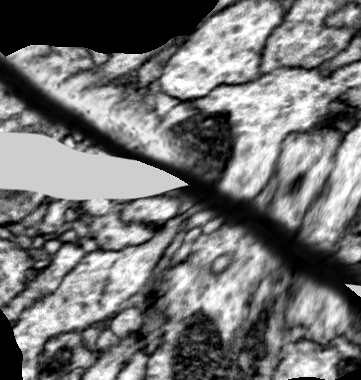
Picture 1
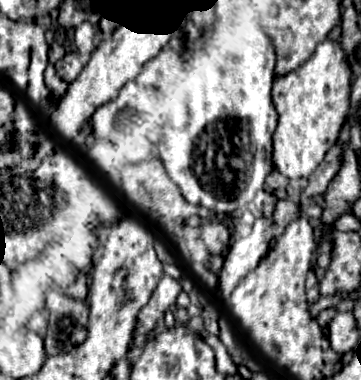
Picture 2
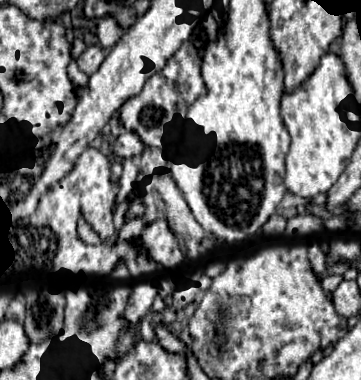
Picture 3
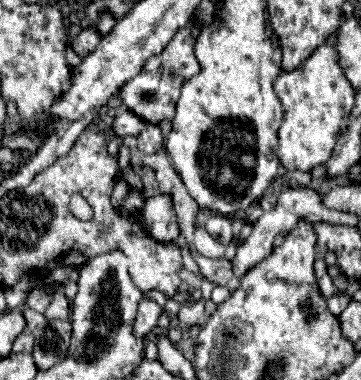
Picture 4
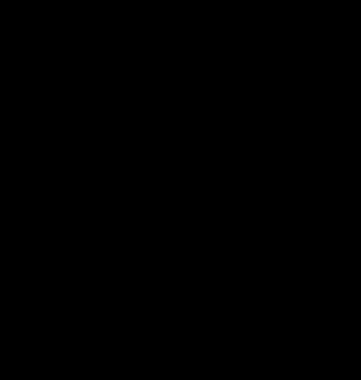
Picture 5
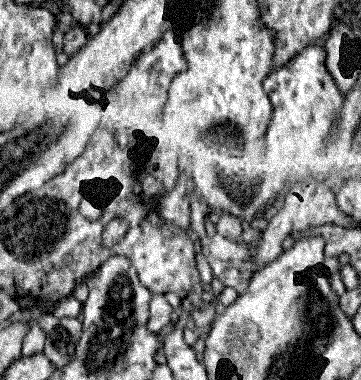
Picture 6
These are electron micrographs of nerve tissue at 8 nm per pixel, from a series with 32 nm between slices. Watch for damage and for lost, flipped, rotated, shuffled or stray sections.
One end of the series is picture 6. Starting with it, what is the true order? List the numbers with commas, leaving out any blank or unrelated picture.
6, 4, 3, 2, 1

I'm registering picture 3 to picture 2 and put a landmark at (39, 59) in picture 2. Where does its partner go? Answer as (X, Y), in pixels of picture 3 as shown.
(61, 56)

